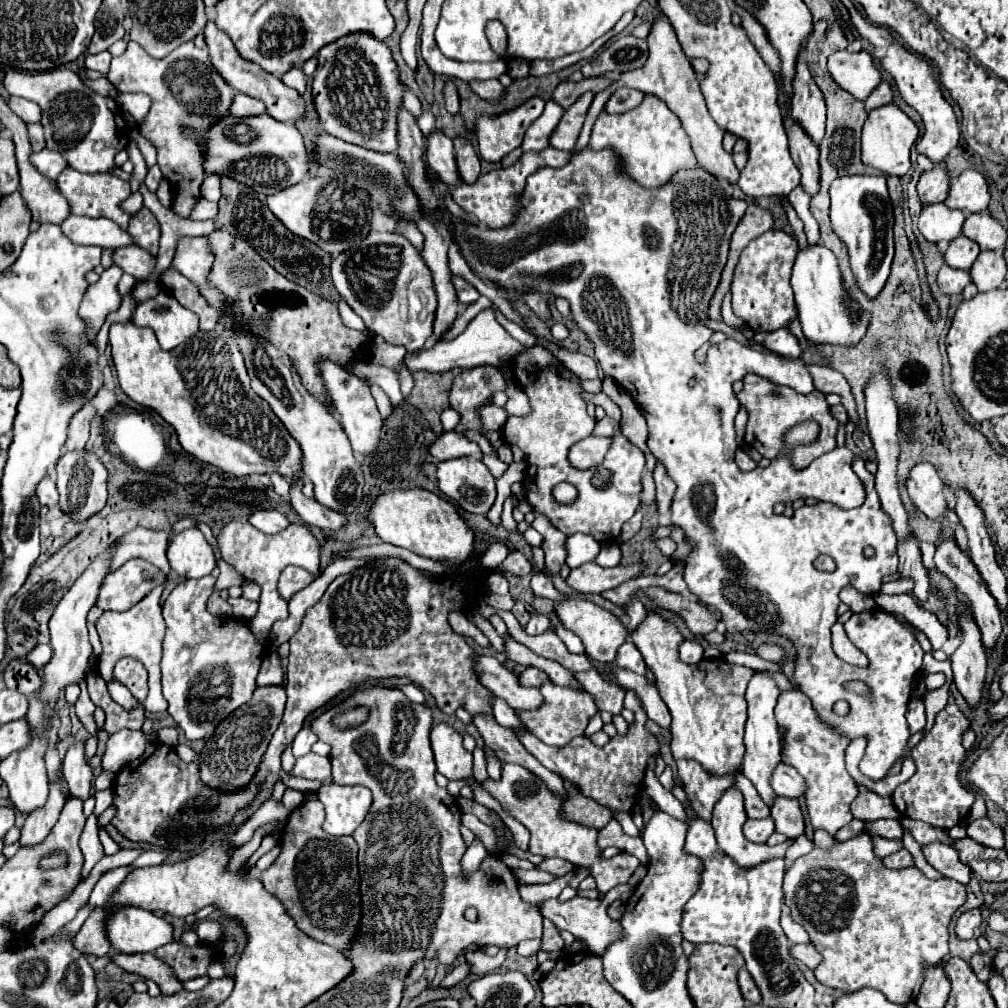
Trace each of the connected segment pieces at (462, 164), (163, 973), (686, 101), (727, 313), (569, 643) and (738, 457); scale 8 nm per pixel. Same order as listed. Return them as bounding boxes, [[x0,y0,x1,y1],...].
[[455,139,479,183],[109,953,181,995],[573,7,739,185],[723,292,747,331],[549,613,585,655],[735,448,757,471]]

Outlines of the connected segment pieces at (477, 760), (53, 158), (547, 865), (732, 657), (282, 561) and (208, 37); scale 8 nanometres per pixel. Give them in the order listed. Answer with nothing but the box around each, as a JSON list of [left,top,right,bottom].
[[473,747,487,781],[29,149,67,179],[539,859,577,877],[724,652,782,672],[217,521,321,647],[203,21,305,121]]

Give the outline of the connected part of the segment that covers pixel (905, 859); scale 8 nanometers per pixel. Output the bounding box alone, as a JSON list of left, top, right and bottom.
[883,849,913,869]

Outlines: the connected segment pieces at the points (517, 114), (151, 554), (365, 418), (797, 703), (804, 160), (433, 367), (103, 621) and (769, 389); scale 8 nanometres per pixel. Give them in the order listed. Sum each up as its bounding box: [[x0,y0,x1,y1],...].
[[475,97,543,163],[109,529,169,573],[321,361,383,455],[775,689,857,833],[785,115,819,195],[405,309,525,373],[97,587,167,711],[737,373,837,469]]

